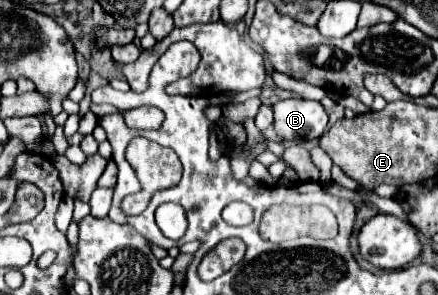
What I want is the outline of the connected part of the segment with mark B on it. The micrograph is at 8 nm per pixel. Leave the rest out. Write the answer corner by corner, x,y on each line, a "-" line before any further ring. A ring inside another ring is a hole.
283,99
273,105
273,129
283,141
315,141
327,127
321,103
307,99

